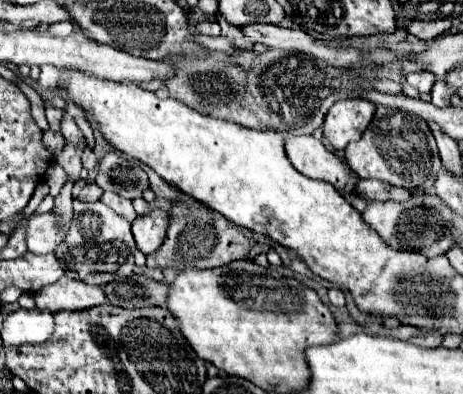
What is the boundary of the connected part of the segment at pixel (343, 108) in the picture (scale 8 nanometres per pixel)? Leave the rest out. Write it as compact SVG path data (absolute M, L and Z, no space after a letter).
M339 99L325 115L323 135L337 151L343 151L351 141L361 139L373 113L375 103L367 99Z

